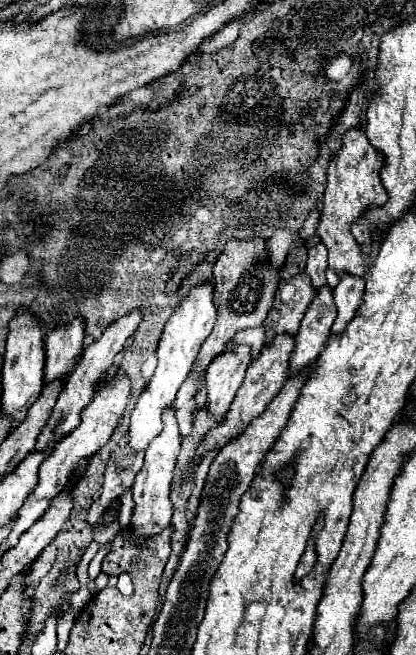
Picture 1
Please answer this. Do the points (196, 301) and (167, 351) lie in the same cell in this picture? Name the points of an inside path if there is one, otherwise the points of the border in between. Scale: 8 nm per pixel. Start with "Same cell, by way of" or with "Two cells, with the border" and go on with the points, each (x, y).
Same cell, by way of (166, 350)

